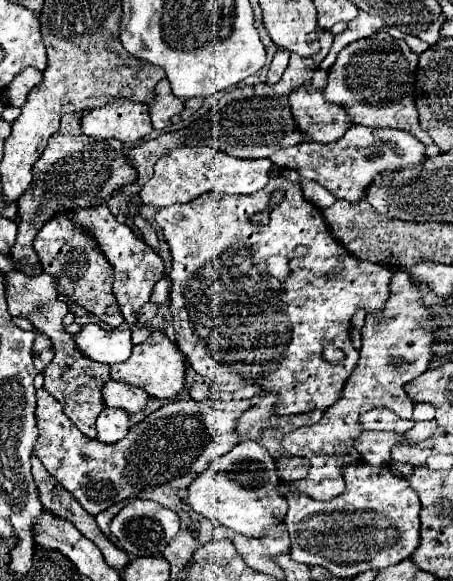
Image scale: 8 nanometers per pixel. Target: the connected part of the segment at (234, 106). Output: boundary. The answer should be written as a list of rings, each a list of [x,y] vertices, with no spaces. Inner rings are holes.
[[[318,30],[318,40],[320,40],[322,50],[310,58],[300,58],[298,54],[292,54],[290,64],[278,84],[236,88],[236,90],[224,94],[192,126],[178,130],[178,132],[160,134],[158,138],[146,140],[146,142],[130,148],[126,160],[136,168],[138,180],[130,186],[124,186],[120,192],[126,196],[136,196],[140,192],[140,188],[152,178],[152,170],[154,170],[156,160],[176,148],[182,148],[182,146],[200,144],[200,146],[210,146],[210,148],[228,152],[230,156],[236,156],[236,158],[268,158],[272,152],[276,152],[280,148],[288,148],[288,146],[296,146],[296,144],[304,142],[304,134],[300,132],[300,128],[296,128],[296,122],[292,122],[292,110],[288,108],[288,96],[296,88],[300,88],[300,86],[308,84],[308,80],[312,80],[316,68],[320,68],[322,60],[326,58],[326,54],[332,48],[332,38],[334,36],[328,30]]]

